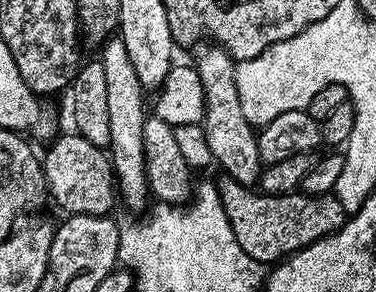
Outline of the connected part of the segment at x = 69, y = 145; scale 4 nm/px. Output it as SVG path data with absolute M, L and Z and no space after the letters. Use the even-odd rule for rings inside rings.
M79 134L72 136L57 135L47 145L48 153L43 153L42 163L44 165L44 181L48 184L48 195L60 208L65 208L65 213L73 216L90 214L91 216L106 216L113 210L112 203L118 200L118 185L112 170L112 162L109 153L103 148L86 142Z

